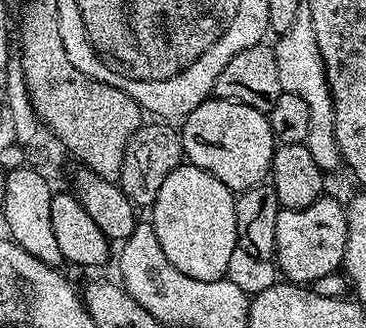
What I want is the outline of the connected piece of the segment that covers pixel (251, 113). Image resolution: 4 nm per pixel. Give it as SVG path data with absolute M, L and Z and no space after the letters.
M202 101L194 111L182 118L181 136L186 160L221 179L227 189L242 191L262 185L271 172L277 142L267 114L253 107L245 107L236 101Z

